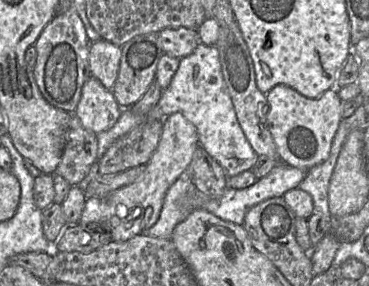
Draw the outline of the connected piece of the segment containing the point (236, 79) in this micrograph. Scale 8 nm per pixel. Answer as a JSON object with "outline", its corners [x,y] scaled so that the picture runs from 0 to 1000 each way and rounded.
{"outline":[[[640,66],[629,87],[596,94],[591,140],[575,161],[583,161],[593,182],[604,273],[669,490],[699,545],[718,542],[756,559],[724,427],[724,336],[696,304],[686,210]]]}

